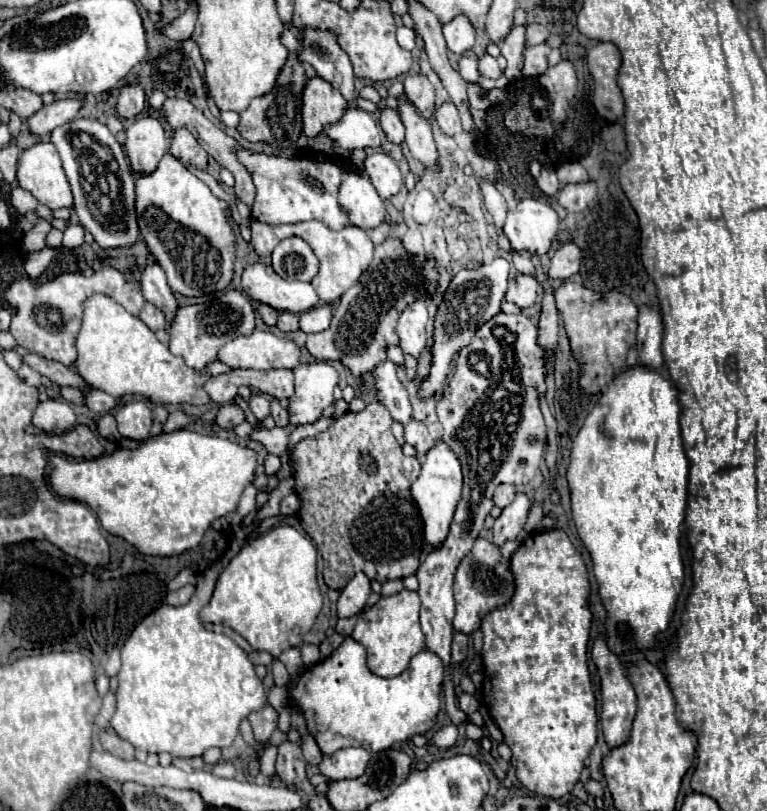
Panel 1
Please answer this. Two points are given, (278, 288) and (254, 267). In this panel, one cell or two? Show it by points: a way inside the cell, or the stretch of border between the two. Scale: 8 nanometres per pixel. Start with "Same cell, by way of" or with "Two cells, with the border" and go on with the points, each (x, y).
Same cell, by way of (280, 285), (272, 280)

